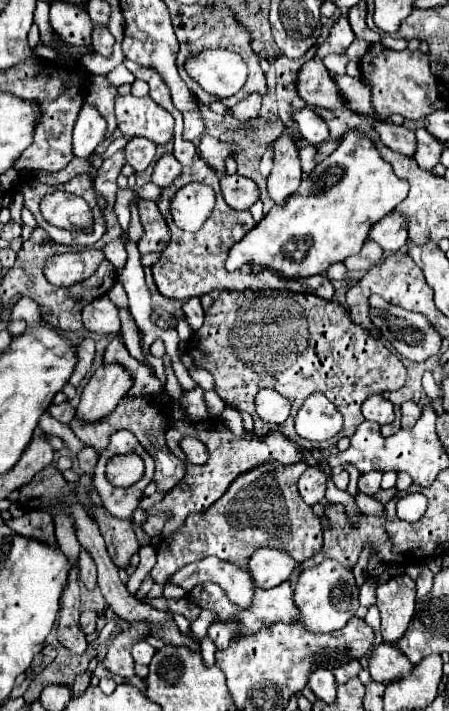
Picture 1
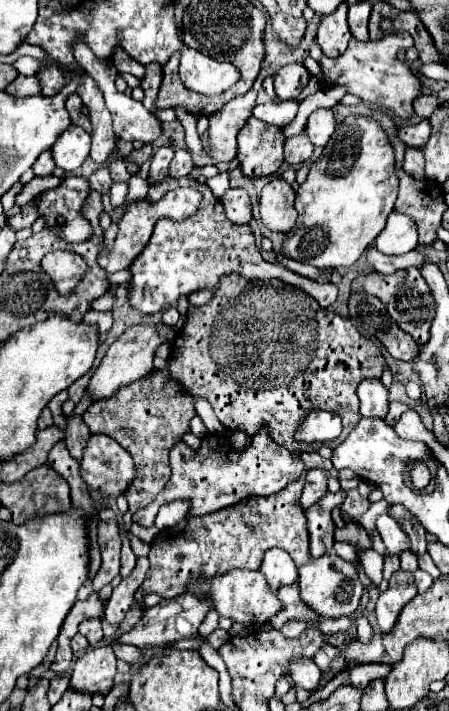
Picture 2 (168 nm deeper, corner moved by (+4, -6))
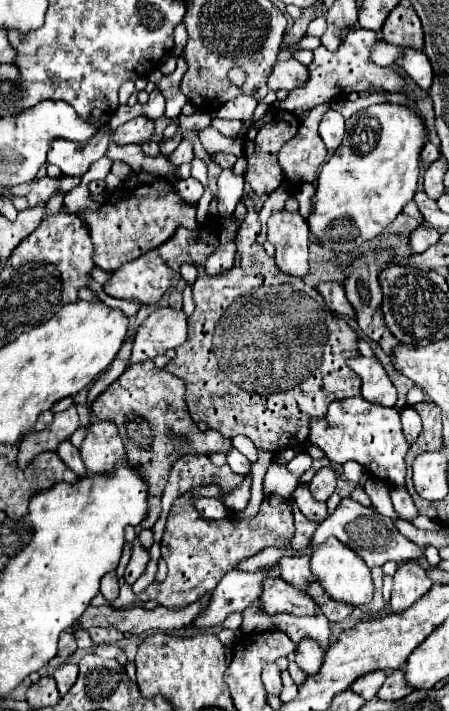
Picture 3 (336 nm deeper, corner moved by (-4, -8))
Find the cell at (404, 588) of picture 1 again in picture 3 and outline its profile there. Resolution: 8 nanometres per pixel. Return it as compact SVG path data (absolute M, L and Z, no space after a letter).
M420 561L400 563L394 575L390 611L400 613L408 609L414 601L418 601L424 593L428 593L430 587L432 587L432 581L426 573L426 567Z

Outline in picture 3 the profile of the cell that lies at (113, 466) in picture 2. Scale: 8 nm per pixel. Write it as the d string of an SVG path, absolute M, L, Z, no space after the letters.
M94 419L80 445L80 455L88 473L110 473L114 463L126 455L118 427L112 421Z

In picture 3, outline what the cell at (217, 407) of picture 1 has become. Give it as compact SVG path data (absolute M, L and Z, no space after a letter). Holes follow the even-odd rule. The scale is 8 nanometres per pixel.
M144 361L142 365L130 365L114 385L110 385L94 403L92 411L102 421L114 421L120 429L120 437L124 441L126 457L130 457L132 463L138 463L138 467L144 471L148 485L150 485L150 515L140 525L142 529L152 529L154 523L160 517L162 506L161 496L166 486L166 477L170 471L170 465L182 457L182 455L206 455L209 453L228 453L232 449L232 441L222 437L220 432L208 429L198 431L198 427L192 423L190 413L186 409L184 401L184 383L178 377L172 377L164 369L158 369L152 361ZM172 427L178 433L190 433L190 443L178 443L170 441L166 435L166 429Z

